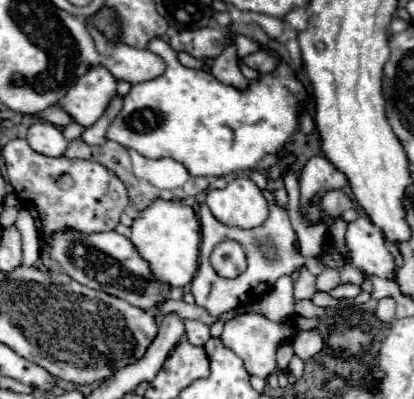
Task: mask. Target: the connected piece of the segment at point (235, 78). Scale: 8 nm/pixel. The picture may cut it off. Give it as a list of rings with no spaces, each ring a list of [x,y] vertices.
[[[230,45],[222,51],[220,57],[214,59],[214,65],[212,65],[212,75],[226,83],[226,85],[232,85],[232,87],[238,87],[240,91],[248,89],[250,81],[242,75],[240,71],[240,65],[238,65],[238,55],[236,55],[236,47]]]

